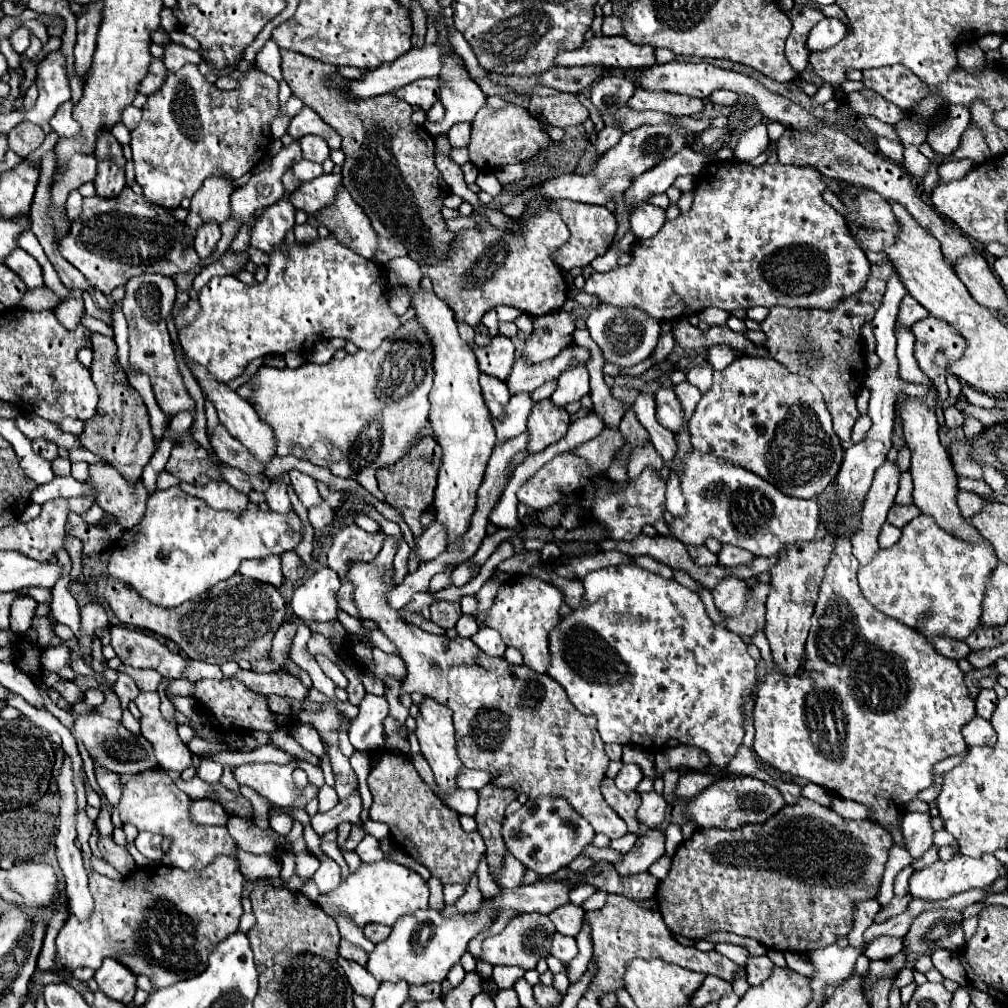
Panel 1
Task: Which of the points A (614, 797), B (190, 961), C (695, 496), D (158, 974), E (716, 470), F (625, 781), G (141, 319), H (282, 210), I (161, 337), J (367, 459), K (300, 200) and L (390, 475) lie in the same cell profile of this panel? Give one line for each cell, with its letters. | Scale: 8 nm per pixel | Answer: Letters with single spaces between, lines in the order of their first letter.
A
B D
C E
F
G I
H
J
K
L

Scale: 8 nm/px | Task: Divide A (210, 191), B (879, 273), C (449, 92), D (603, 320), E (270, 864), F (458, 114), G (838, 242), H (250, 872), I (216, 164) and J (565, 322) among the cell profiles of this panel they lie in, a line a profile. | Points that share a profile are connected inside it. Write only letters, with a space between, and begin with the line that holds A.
A
B
C F
D
E H
G
I
J

